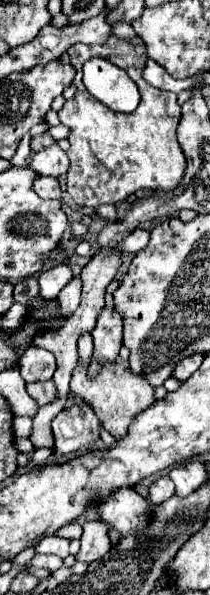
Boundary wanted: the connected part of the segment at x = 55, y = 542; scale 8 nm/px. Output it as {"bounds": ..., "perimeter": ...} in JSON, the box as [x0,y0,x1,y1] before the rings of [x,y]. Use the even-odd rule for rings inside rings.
{"bounds":[36,535,68,557],"perimeter":[[[50,535],[50,537],[42,537],[40,543],[36,545],[36,553],[48,553],[48,555],[58,555],[58,557],[68,557],[68,539],[62,539],[58,535]]]}

